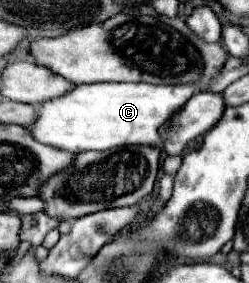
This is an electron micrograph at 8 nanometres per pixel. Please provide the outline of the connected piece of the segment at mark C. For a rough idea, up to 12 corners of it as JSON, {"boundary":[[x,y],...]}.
{"boundary":[[77,84],[35,106],[31,136],[79,154],[163,148],[191,84]]}

